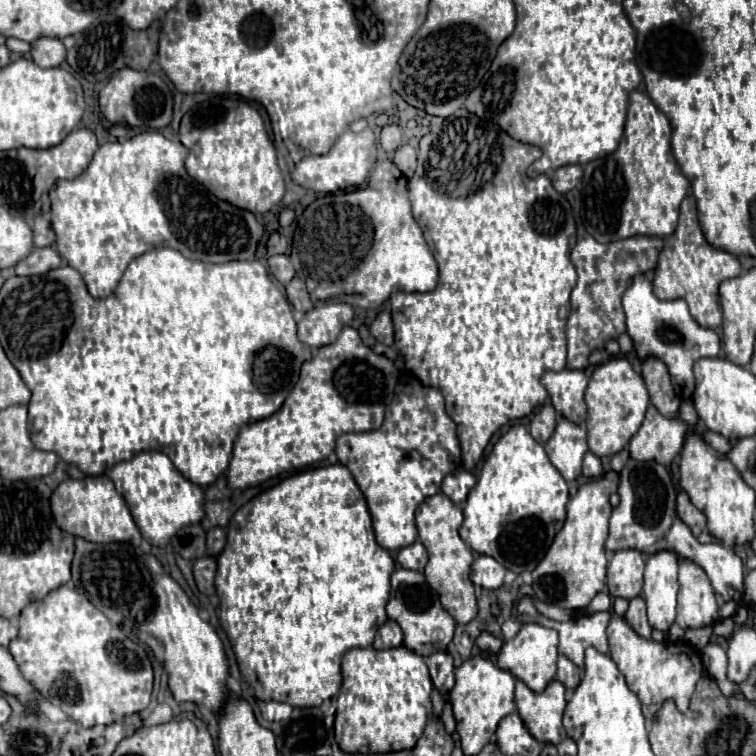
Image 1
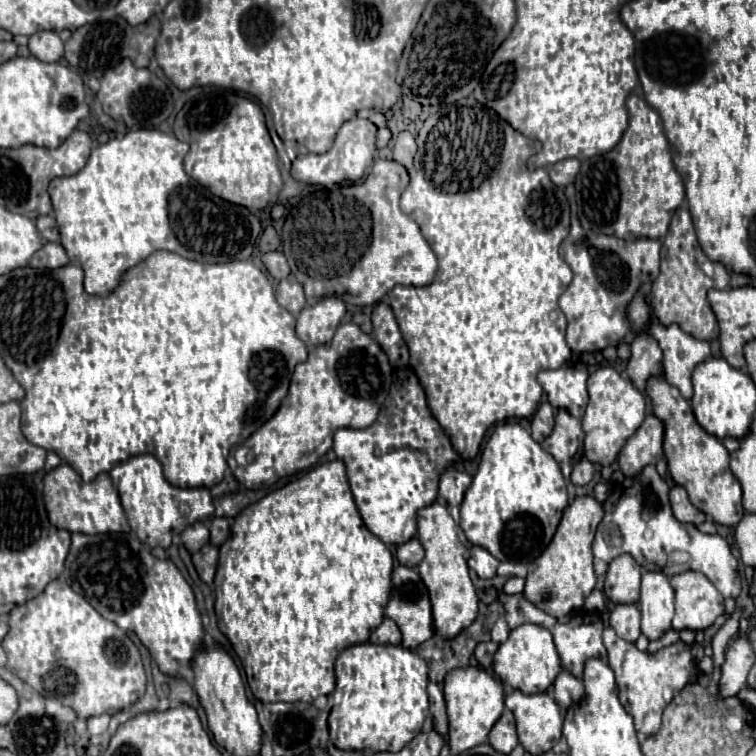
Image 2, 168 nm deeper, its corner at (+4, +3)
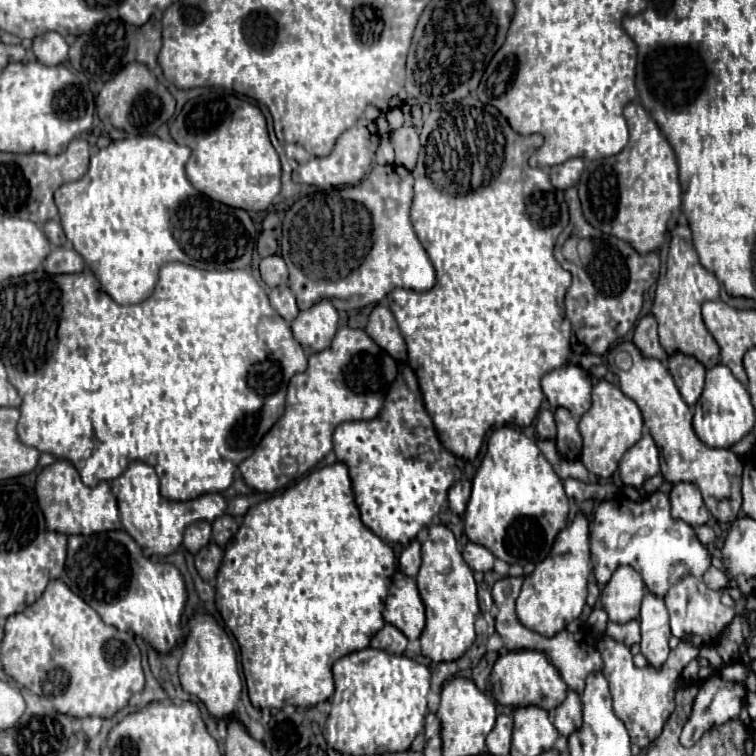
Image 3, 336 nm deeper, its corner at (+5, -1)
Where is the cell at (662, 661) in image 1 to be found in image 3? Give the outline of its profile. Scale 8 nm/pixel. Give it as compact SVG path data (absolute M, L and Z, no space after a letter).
M604 637L602 639L602 659L604 659L604 677L610 683L610 693L612 693L612 701L614 701L614 713L616 717L620 717L628 729L630 735L630 743L638 745L638 747L648 747L660 733L664 723L668 721L670 713L674 711L674 693L676 693L676 681L682 673L682 669L698 657L698 647L680 641L676 649L670 651L668 661L662 665L662 669L654 669L654 667L644 667L638 669L632 663L632 653L626 645Z

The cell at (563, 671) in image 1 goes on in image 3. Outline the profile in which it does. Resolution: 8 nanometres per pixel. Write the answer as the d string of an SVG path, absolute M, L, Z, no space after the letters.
M568 691L564 703L556 709L554 727L558 729L562 737L568 737L582 727L582 703L580 703L578 693Z

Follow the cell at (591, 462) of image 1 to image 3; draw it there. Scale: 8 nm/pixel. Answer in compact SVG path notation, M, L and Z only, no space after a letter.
M566 479L566 481L564 481L566 495L568 495L568 497L574 497L576 501L584 501L584 499L586 499L586 495L584 495L586 487L588 487L588 485L582 483L582 481L578 481L578 479Z

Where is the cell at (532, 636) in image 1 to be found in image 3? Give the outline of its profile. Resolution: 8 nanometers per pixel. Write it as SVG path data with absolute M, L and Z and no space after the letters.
M508 651L498 657L490 675L490 693L494 701L498 701L504 707L520 709L536 705L540 709L552 711L566 699L566 691L568 687L564 679L538 651Z

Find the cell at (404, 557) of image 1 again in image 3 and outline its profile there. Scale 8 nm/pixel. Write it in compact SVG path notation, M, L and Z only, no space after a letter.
M412 541L400 555L400 571L408 577L416 577L420 569L420 543Z

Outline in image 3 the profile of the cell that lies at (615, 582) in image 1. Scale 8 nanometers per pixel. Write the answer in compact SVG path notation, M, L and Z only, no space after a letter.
M622 565L606 583L600 601L610 621L628 623L632 619L638 619L642 597L644 597L642 577L630 565Z

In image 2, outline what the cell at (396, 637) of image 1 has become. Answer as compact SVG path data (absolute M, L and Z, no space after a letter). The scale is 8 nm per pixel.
M385 617L383 623L373 631L373 639L375 639L377 643L381 643L381 645L383 645L383 643L399 645L399 643L401 643L401 631L399 631L399 627L395 625L393 619Z

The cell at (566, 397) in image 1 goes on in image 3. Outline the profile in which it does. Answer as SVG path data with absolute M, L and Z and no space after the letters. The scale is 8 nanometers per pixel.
M566 363L542 377L542 391L552 409L566 407L576 419L580 419L590 409L592 377L586 369Z

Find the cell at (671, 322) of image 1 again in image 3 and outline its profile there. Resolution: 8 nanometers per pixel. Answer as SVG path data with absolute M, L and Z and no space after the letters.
M676 353L674 357L668 359L668 369L680 389L682 399L690 407L694 407L704 389L704 367L696 359Z

